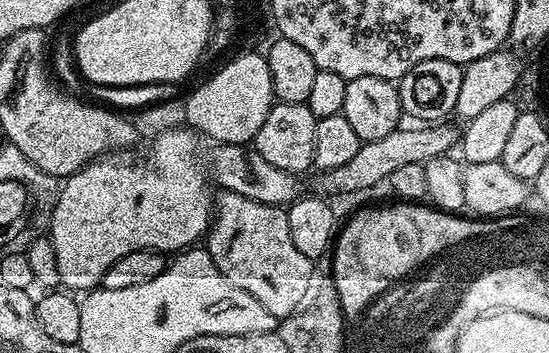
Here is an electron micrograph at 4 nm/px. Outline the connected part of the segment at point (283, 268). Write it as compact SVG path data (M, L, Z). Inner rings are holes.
M217 191L212 222L206 233L206 247L210 258L214 258L214 266L222 270L222 278L234 282L238 290L246 290L246 294L258 298L270 314L283 318L305 307L308 291L312 288L314 261L294 246L288 213L283 207L254 202L242 198L242 194Z

